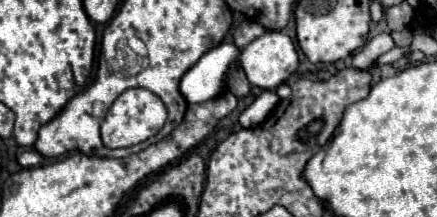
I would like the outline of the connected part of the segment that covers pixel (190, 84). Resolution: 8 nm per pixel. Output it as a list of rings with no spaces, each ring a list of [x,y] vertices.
[[[220,44],[208,50],[180,80],[180,92],[190,104],[202,104],[226,90],[230,62],[238,60],[234,44]]]

